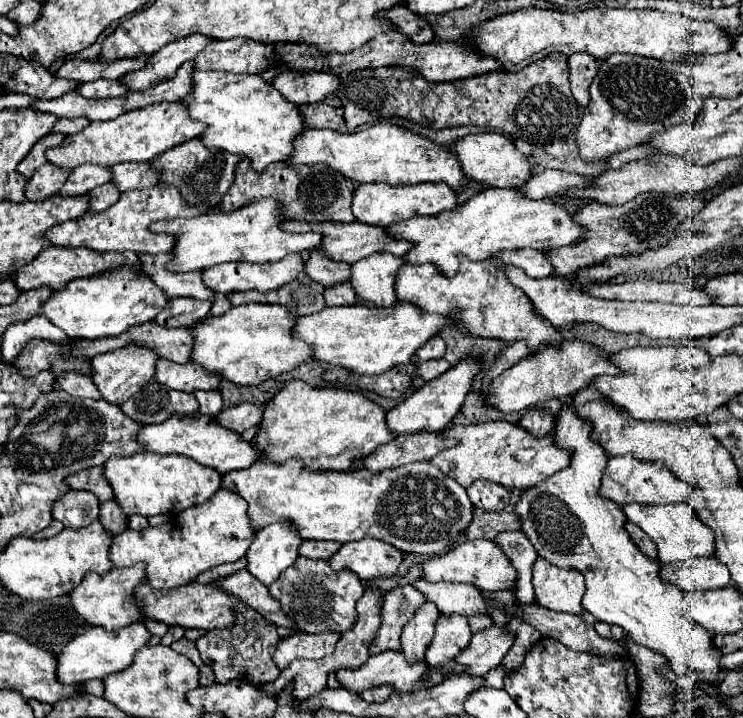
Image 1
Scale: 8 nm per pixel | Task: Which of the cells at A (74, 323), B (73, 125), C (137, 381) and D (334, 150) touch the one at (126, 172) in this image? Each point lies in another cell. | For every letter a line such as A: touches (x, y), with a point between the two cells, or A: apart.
A: apart
B: apart
C: apart
D: apart

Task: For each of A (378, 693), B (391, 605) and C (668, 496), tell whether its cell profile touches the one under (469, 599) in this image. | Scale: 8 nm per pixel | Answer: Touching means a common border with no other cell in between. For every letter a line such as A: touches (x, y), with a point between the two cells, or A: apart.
A: apart
B: touches (420, 591)
C: apart

